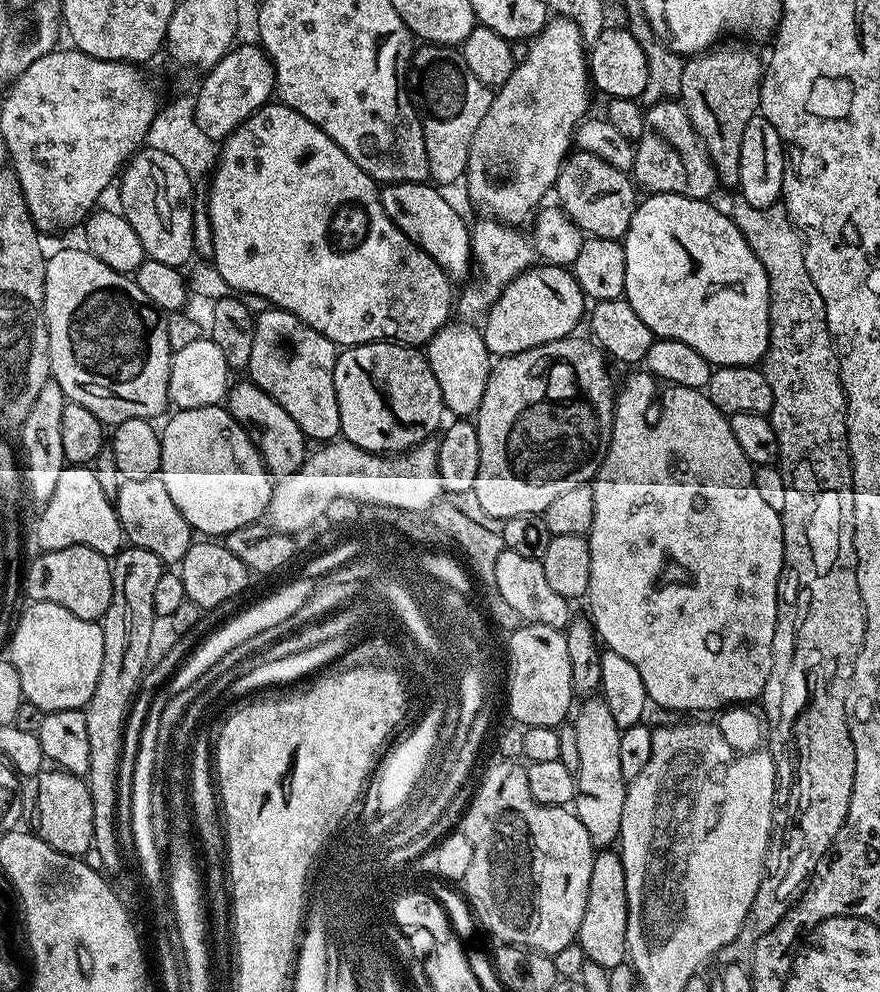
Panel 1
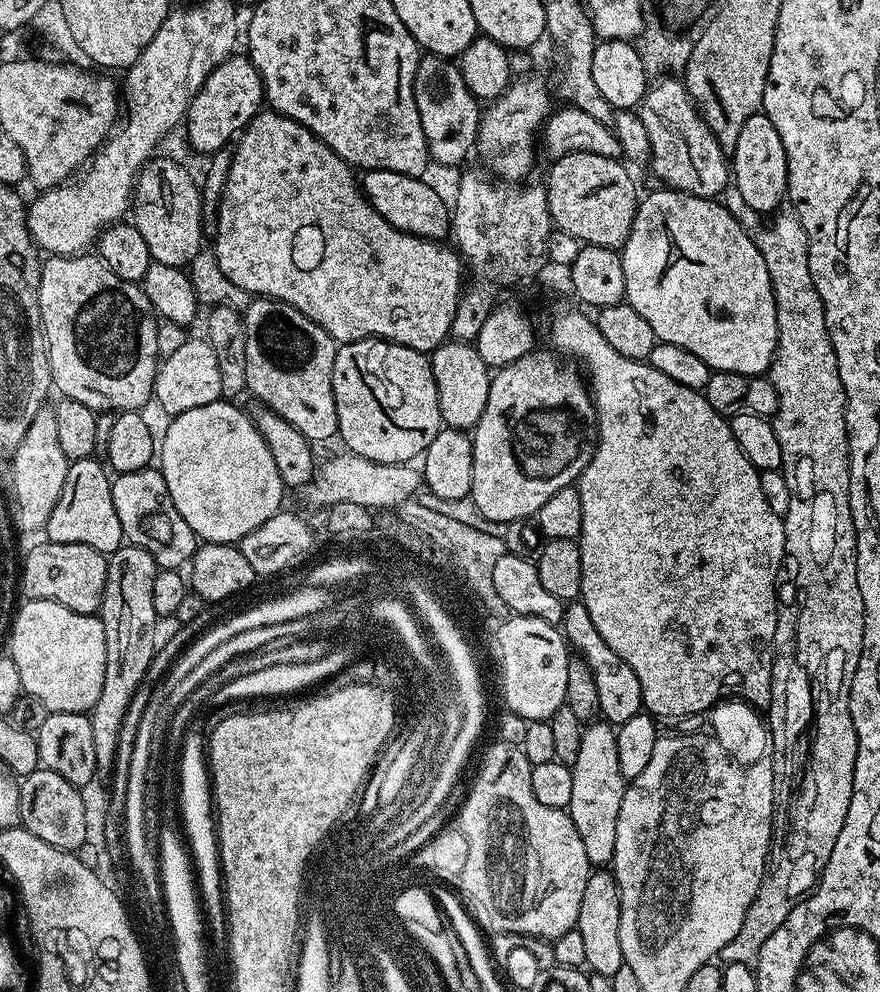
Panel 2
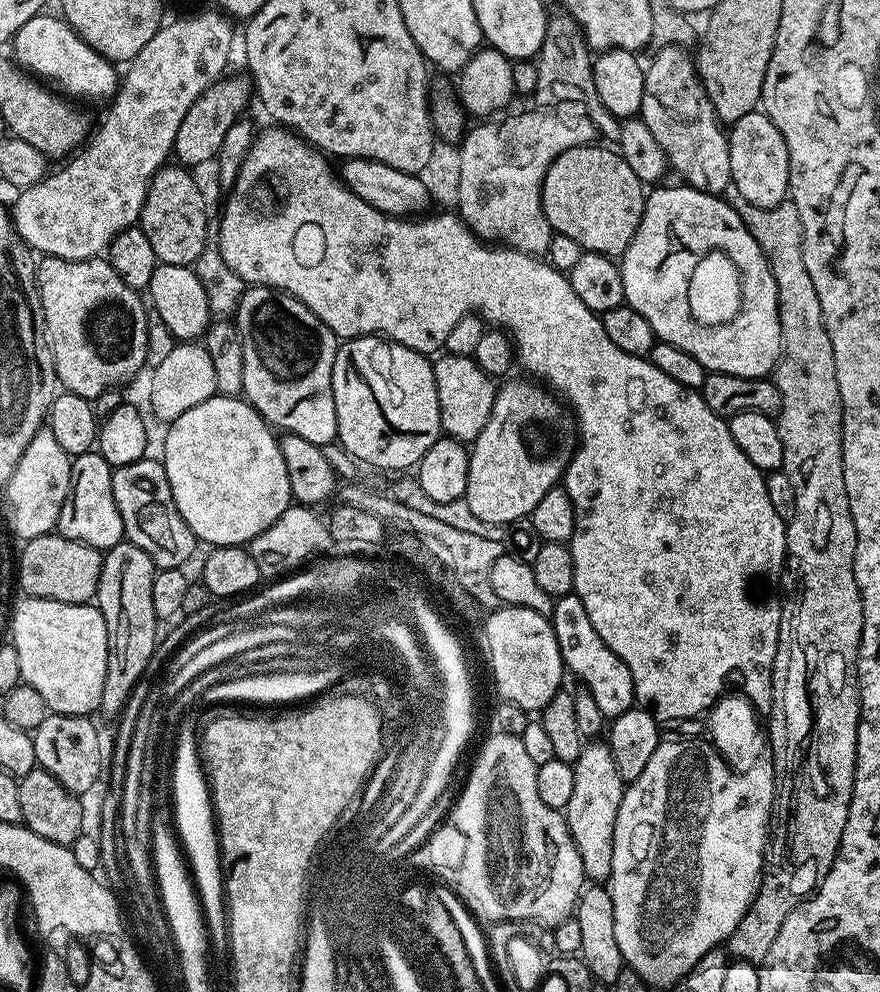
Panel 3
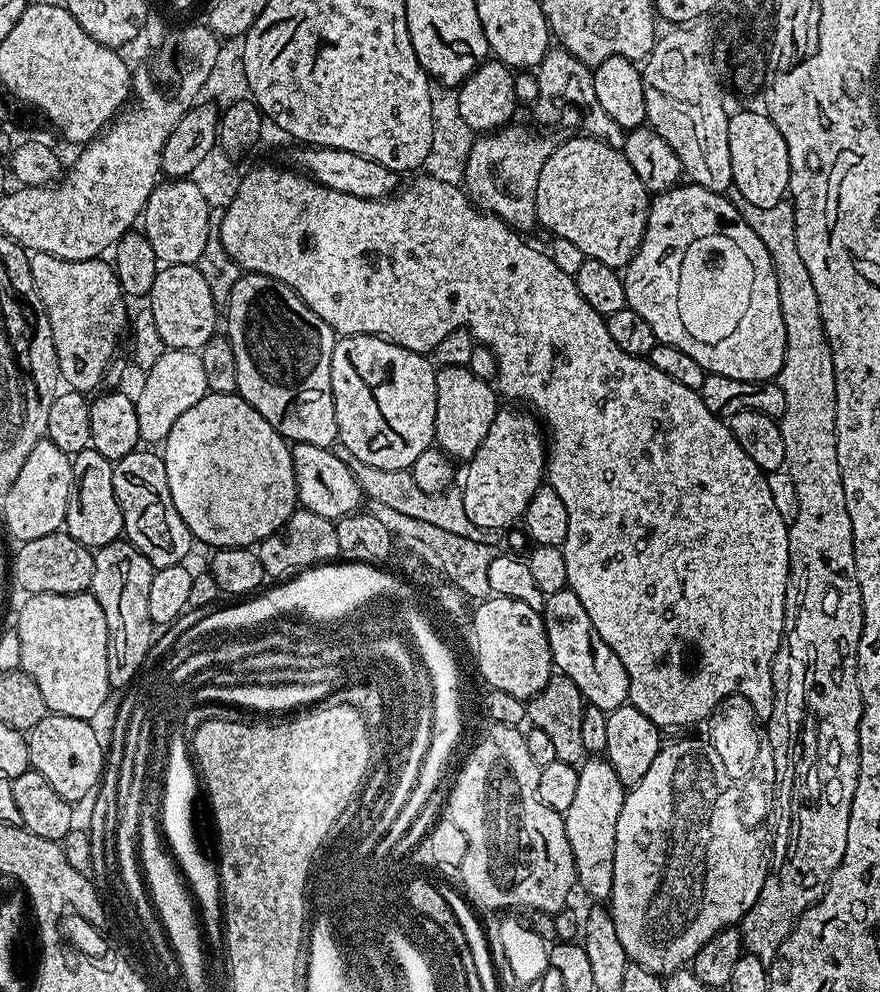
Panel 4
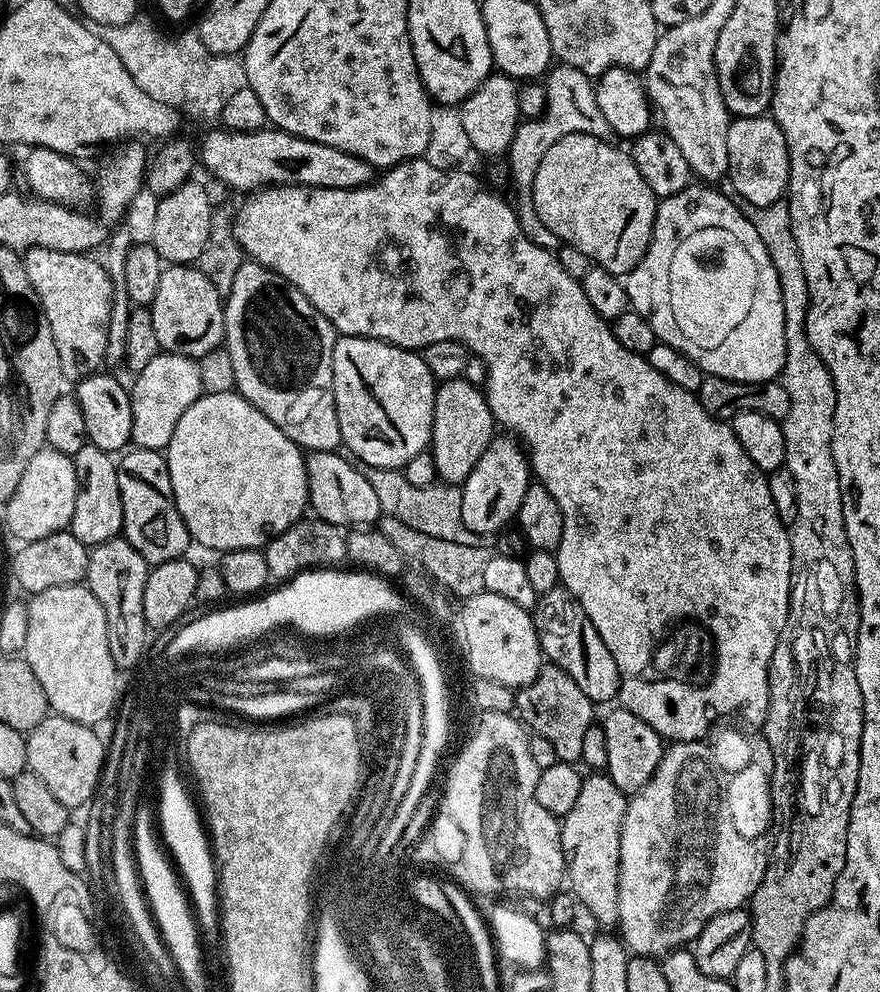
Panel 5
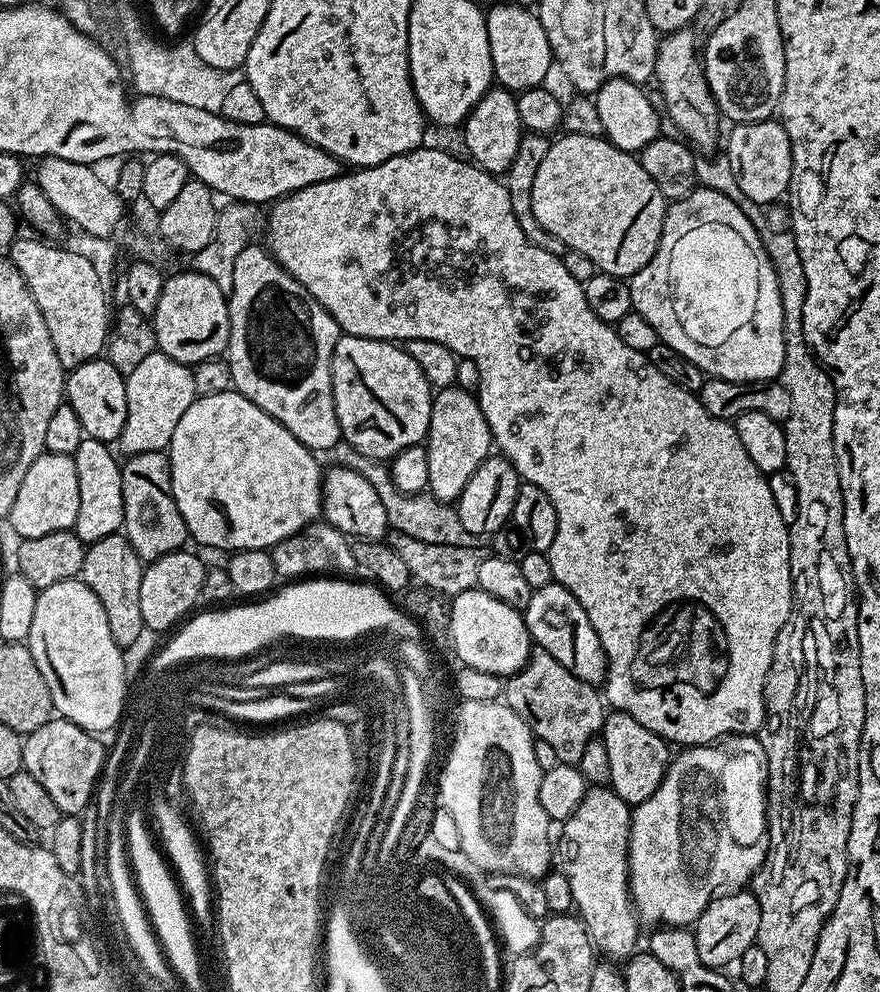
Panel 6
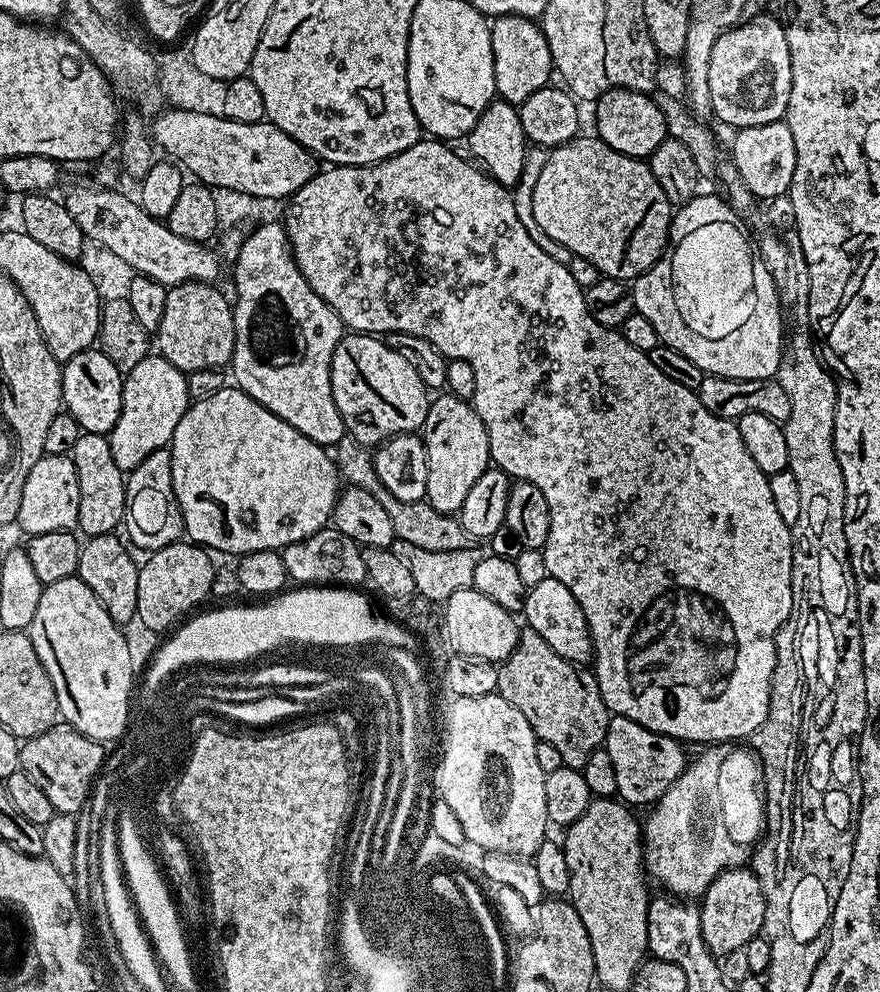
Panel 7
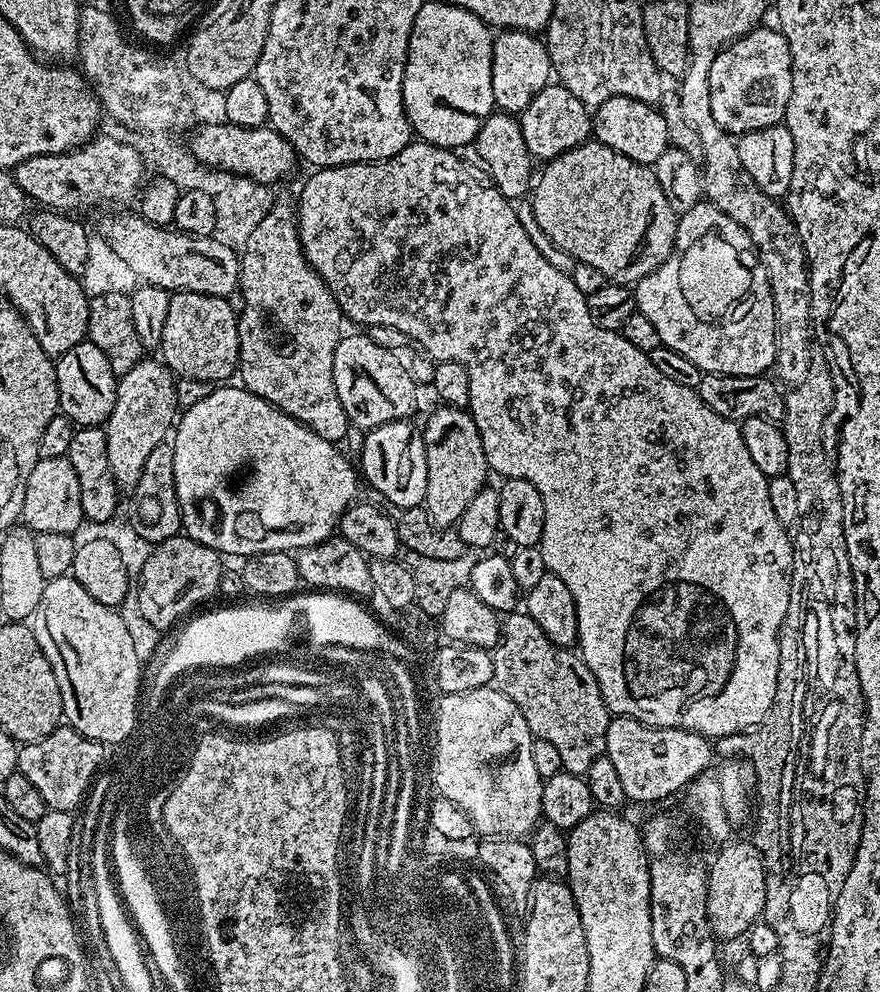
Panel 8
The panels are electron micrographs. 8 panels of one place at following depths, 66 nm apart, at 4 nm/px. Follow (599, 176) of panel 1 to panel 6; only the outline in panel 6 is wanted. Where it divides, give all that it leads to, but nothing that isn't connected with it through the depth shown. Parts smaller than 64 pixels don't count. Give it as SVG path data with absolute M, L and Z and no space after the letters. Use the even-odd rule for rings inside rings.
M570 132L557 135L555 139L548 145L546 158L542 158L542 163L538 166L538 175L534 177L534 190L530 190L530 202L534 202L534 218L538 218L538 226L542 226L542 230L550 230L550 234L554 234L554 238L563 242L567 251L586 254L586 258L590 258L590 262L594 262L594 266L599 271L611 276L631 278L638 270L642 270L642 266L646 266L646 262L650 262L650 258L654 258L654 254L658 250L658 242L662 238L662 222L666 211L666 199L662 190L658 188L650 174L643 169L639 159L633 153L618 150L618 146L614 146L603 135L587 136L586 134Z

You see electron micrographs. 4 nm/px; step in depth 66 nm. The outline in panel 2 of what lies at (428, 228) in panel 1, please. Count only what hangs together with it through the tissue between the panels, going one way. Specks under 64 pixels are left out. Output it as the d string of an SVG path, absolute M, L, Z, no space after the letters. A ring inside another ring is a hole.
M369 168L363 173L362 179L359 181L360 191L364 193L364 197L370 202L370 206L378 214L382 214L382 218L386 218L386 222L390 222L390 226L394 226L398 230L408 232L412 236L421 236L423 240L443 241L450 232L450 208L444 205L444 200L427 184L427 179L418 176L407 176L406 174L398 174L390 170L378 170L377 168Z

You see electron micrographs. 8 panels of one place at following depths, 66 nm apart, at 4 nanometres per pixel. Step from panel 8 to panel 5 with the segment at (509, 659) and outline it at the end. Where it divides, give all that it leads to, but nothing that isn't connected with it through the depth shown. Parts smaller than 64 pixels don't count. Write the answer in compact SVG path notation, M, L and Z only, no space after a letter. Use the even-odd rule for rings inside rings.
M553 663L541 668L534 682L515 693L515 711L525 729L547 738L553 744L554 754L559 763L576 764L579 761L586 730L594 722L594 705L590 698L586 698L586 694L582 694L578 682L574 682L574 678L566 674L566 670Z

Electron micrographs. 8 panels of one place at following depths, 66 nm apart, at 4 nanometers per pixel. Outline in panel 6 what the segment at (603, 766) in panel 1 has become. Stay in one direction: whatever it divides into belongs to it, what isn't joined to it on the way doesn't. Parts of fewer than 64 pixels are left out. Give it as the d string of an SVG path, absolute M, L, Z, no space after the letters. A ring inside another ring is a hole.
M592 786L589 787L588 793L582 798L582 802L578 802L578 810L574 810L574 814L570 814L570 818L563 821L560 832L560 840L558 836L558 864L559 867L570 878L570 894L572 895L572 903L575 911L584 922L584 927L588 930L588 936L592 940L593 945L597 949L600 948L605 952L605 957L611 958L616 962L627 961L628 957L637 951L636 939L642 931L641 925L638 923L638 917L635 908L632 907L632 893L628 890L628 831L632 825L632 808L622 798L618 798L618 794L613 792L608 786Z

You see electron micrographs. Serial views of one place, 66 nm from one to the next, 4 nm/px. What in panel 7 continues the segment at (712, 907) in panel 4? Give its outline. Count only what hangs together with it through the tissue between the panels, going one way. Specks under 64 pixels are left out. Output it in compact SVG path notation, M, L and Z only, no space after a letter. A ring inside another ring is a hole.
M708 746L697 760L689 759L682 774L651 805L648 821L642 824L644 867L665 893L677 898L700 898L712 882L728 868L745 863L746 848L735 844L726 831L719 804L718 770L725 749Z

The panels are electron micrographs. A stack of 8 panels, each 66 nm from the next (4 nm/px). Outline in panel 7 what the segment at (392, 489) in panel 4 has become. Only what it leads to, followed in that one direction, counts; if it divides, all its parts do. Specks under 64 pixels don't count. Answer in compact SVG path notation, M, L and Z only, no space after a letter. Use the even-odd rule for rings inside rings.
M352 446L344 464L342 460L342 476L349 485L374 494L374 498L382 502L386 514L390 514L390 523L394 525L396 539L414 542L414 546L422 546L422 550L466 550L473 547L474 537L466 534L466 530L462 530L460 521L455 515L434 510L434 506L430 506L424 500L415 500L407 504L386 491L376 473L376 461L367 447Z

